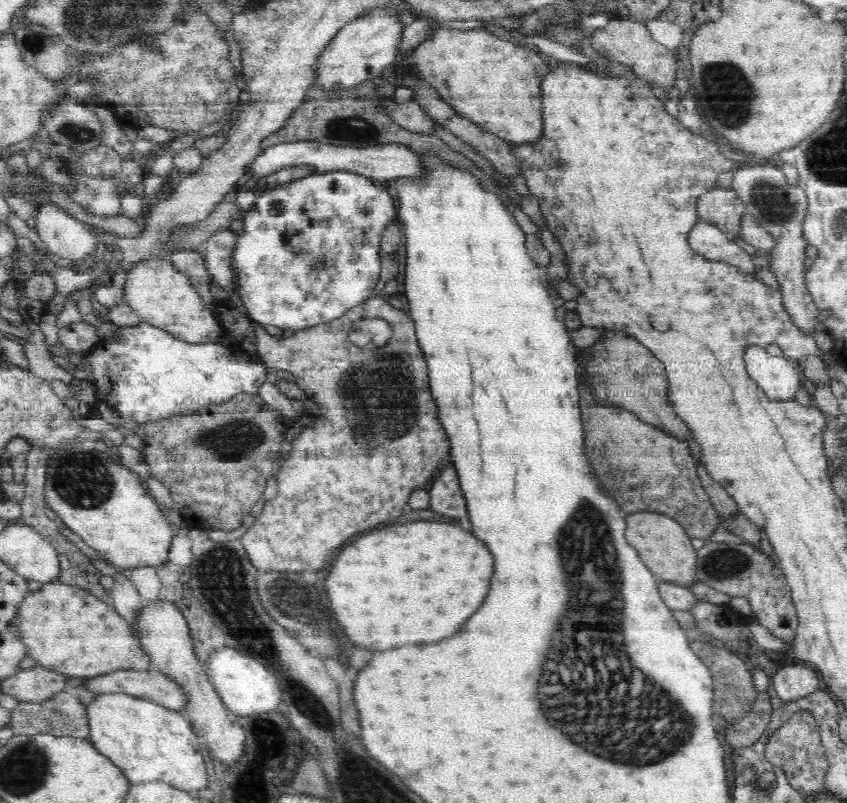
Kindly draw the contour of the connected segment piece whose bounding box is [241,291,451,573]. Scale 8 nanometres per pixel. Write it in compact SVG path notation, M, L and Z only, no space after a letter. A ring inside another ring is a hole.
M380 291L368 298L368 300L357 304L354 308L350 308L346 314L336 320L330 320L326 324L318 324L318 326L312 326L312 328L306 330L296 330L287 333L279 340L274 336L270 336L266 332L265 327L259 322L251 320L251 323L252 327L254 327L254 335L256 337L256 358L264 363L269 370L287 370L291 372L294 375L294 382L298 386L301 394L316 402L320 409L320 415L314 428L303 427L298 438L292 442L292 450L289 452L288 457L282 462L280 468L276 469L276 474L278 474L276 476L278 496L274 500L266 501L266 504L263 506L263 512L256 521L249 521L248 530L242 535L241 543L250 562L262 573L268 571L292 571L300 573L302 570L316 572L316 570L324 568L330 560L334 560L334 556L340 552L340 548L336 548L336 546L342 546L354 534L364 532L364 530L370 530L370 528L374 528L374 526L378 526L382 522L396 520L402 514L404 506L408 504L410 494L414 490L425 490L424 487L428 484L428 480L434 478L434 472L438 470L438 464L444 462L444 458L449 455L448 450L451 450L449 439L446 436L445 430L440 426L437 411L438 406L435 405L432 396L430 396L426 362L424 362L424 356L422 356L420 348L418 348L418 340L414 336L414 321L402 309L392 307L390 303L384 301ZM361 318L381 318L382 320L386 320L386 322L390 323L390 327L392 327L392 340L384 348L378 348L378 352L376 350L372 352L372 350L366 350L365 348L360 348L352 344L349 341L352 323Z

